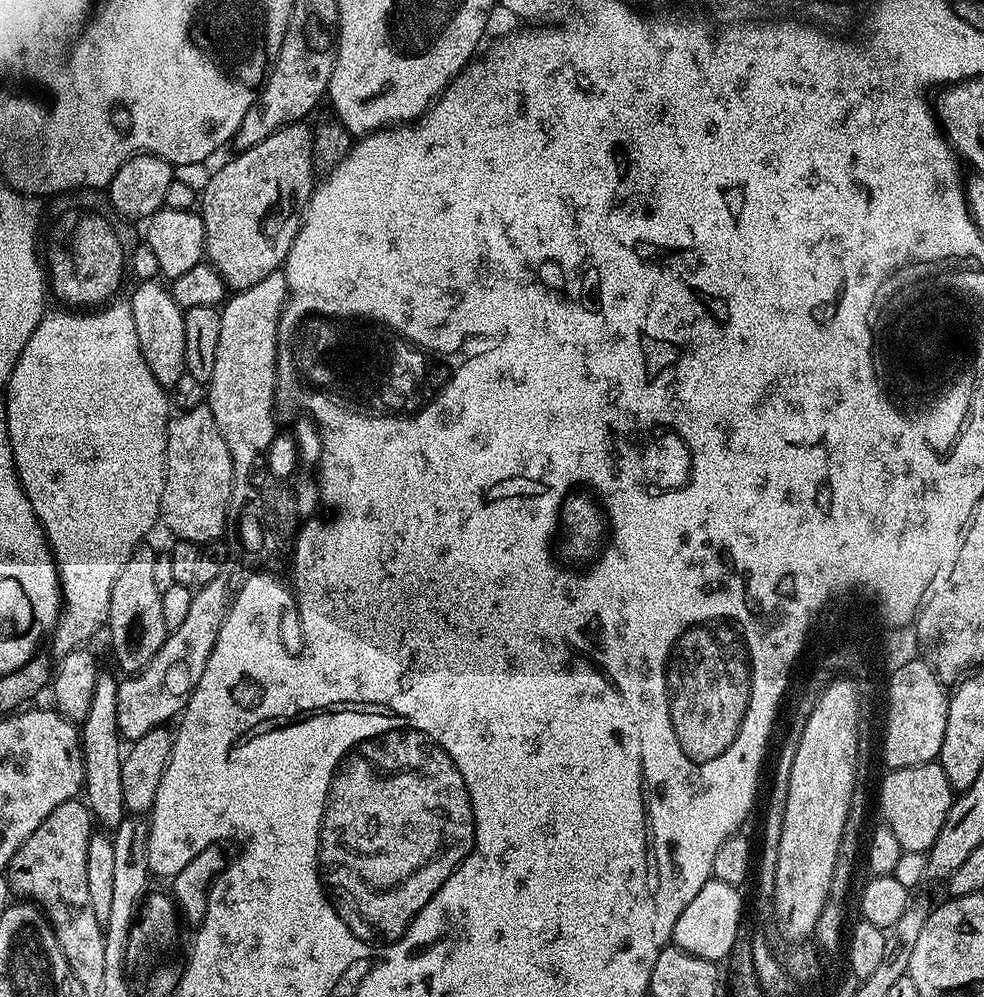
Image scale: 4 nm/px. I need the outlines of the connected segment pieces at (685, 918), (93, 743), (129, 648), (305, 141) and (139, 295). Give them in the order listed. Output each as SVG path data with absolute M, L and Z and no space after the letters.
M710 879L702 890L690 901L690 906L682 910L678 922L672 931L671 943L683 952L694 954L717 962L729 959L738 930L742 927L740 920L740 896L737 885Z
M108 670L100 671L98 682L94 682L94 698L90 701L90 710L82 722L79 733L84 754L83 791L86 793L87 806L99 825L108 830L115 830L126 818L126 809L124 807L124 799L122 798L122 762L124 758L122 747L120 748L120 736L122 737L122 705L120 703L120 680L117 677L112 677L108 673Z
M141 546L118 574L114 590L110 594L108 607L107 631L112 631L112 644L116 647L116 660L124 674L139 674L142 669L162 650L168 637L166 621L162 619L162 592L154 583L154 566L158 555L157 549Z
M297 122L279 128L270 138L258 142L258 146L237 151L233 160L228 160L202 188L202 215L206 230L207 263L214 265L229 289L241 292L262 282L266 274L274 274L284 267L284 259L294 246L294 238L304 220L308 200L314 187L312 166L312 133L307 123Z
M159 279L137 283L136 293L130 297L130 303L142 358L146 358L146 366L150 366L150 374L154 374L156 381L165 390L172 390L180 379L185 379L187 373L185 309L178 306L171 291L160 283Z

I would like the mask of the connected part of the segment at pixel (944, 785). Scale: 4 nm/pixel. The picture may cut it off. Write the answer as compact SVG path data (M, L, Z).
M933 762L930 764L919 764L918 766L906 766L905 768L893 768L885 771L885 773L885 776L880 780L880 812L884 815L883 823L890 830L894 830L894 838L898 838L898 846L902 846L905 852L927 853L928 849L934 846L934 842L938 838L938 830L942 830L942 822L946 822L946 814L950 814L950 806L954 799L952 787L946 778L946 770L942 770L940 763Z

